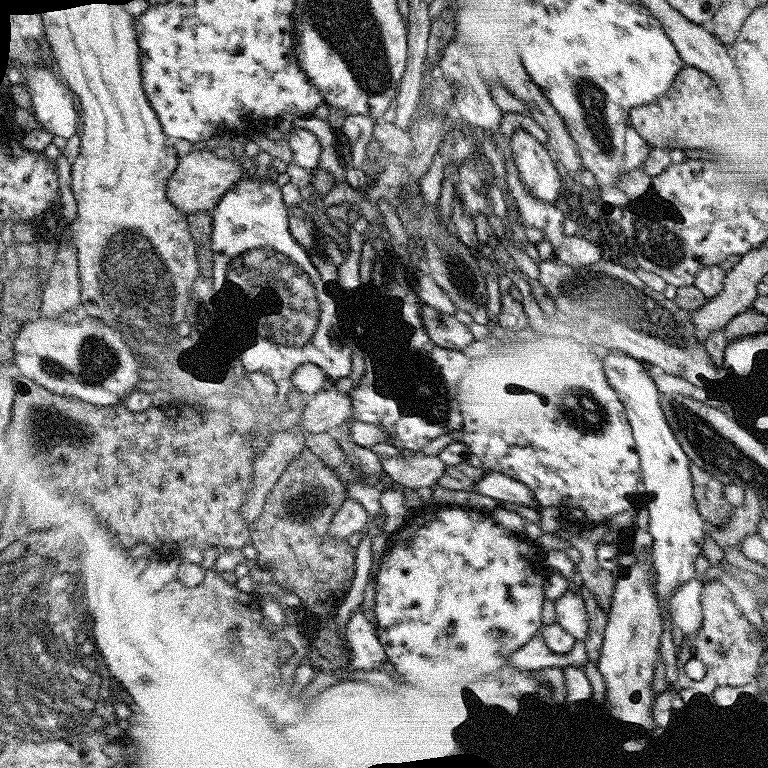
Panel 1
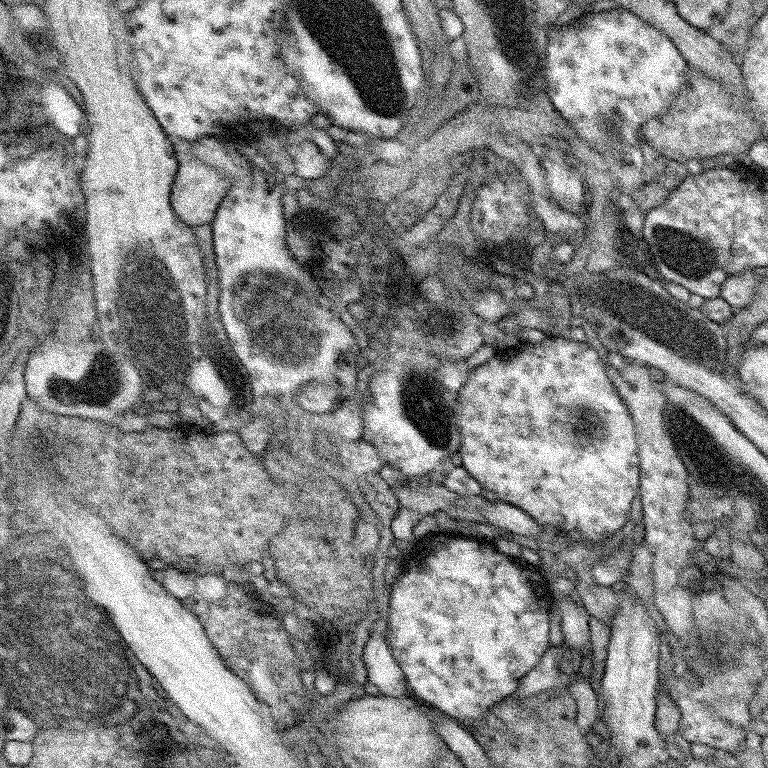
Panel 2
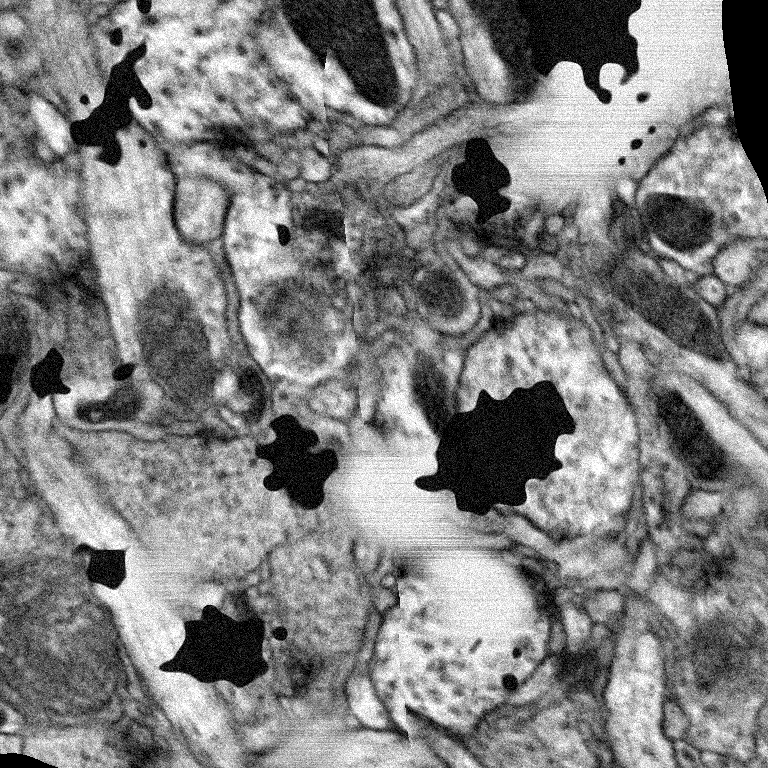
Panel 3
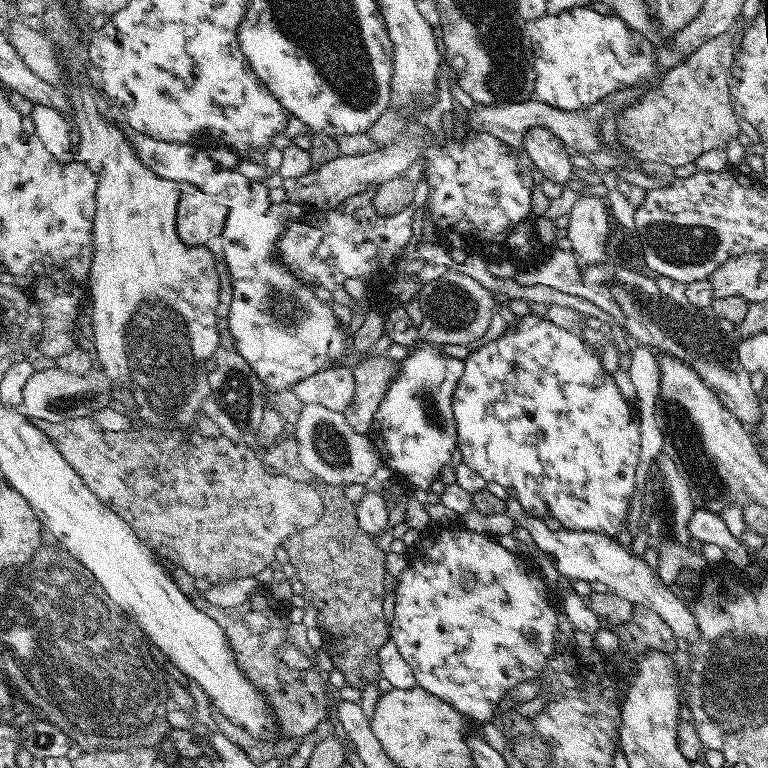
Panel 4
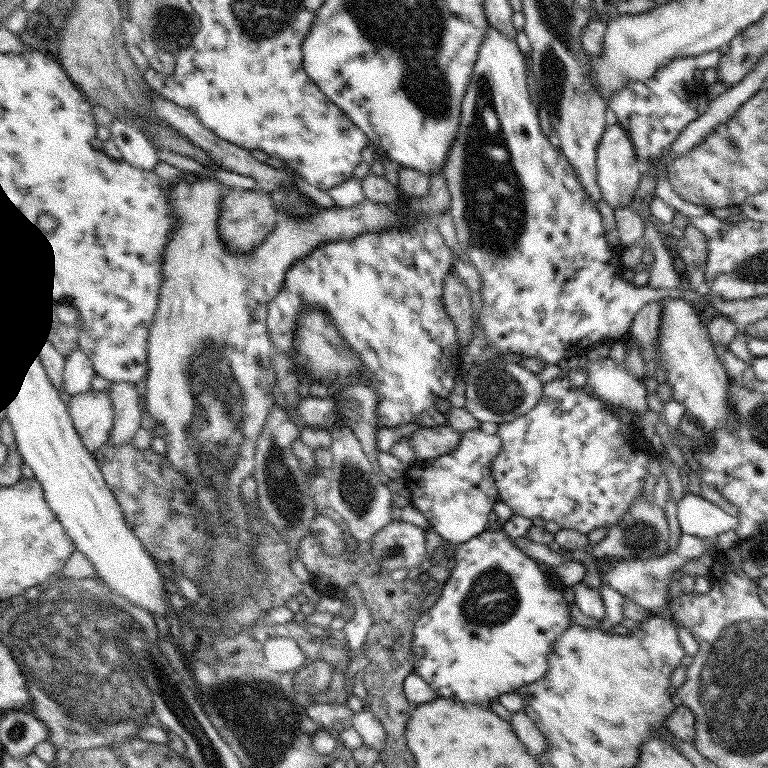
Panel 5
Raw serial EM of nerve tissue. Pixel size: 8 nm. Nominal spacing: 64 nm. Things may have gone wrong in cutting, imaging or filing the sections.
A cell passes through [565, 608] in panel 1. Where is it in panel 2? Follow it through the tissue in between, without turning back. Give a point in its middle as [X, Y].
[575, 621]

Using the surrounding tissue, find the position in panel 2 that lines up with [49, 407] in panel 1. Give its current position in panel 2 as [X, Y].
[50, 426]

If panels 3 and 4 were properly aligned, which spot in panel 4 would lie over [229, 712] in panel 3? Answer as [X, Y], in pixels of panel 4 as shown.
[276, 700]

